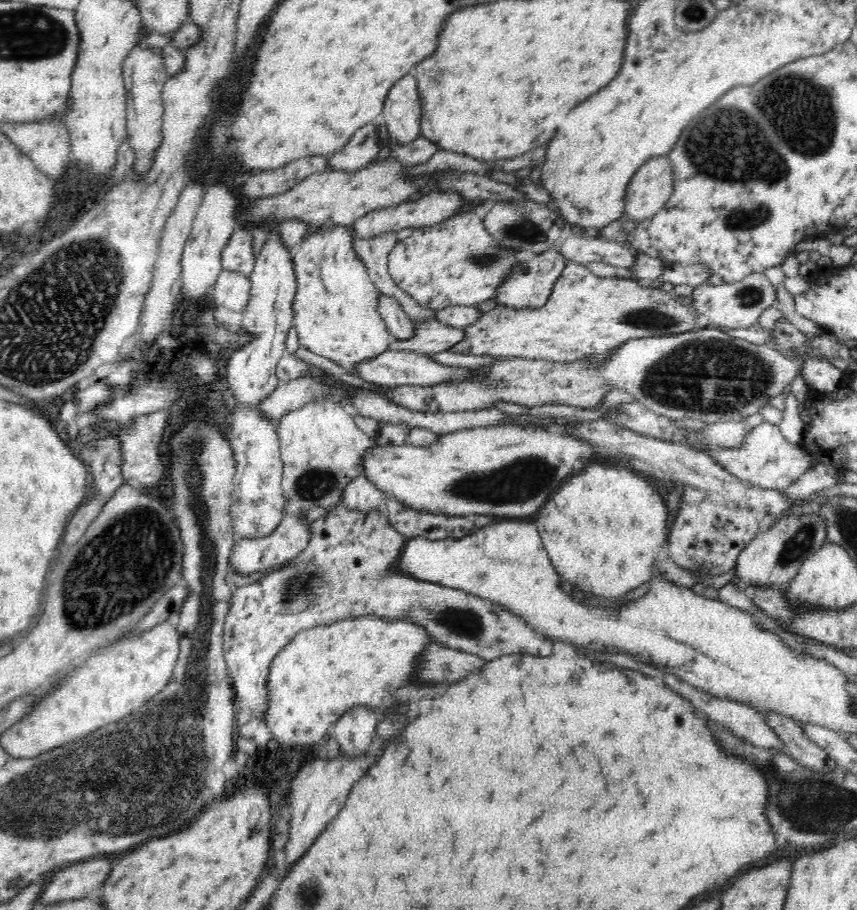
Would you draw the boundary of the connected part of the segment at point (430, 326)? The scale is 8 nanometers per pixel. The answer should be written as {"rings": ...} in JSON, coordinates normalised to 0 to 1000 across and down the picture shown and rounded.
{"rings":[[[509,351],[483,354],[484,366],[477,373],[462,373],[454,378],[462,386],[481,386],[503,390],[525,385],[540,373],[540,362],[530,360]]]}

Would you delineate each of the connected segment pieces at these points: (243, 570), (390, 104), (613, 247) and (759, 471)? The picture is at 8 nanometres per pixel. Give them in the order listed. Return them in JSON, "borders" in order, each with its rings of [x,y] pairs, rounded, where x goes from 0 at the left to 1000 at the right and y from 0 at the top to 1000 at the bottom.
{"borders":[[[[333,565],[322,579],[313,589],[300,592],[274,591],[271,599],[271,607],[267,611],[267,621],[270,626],[277,631],[299,631],[299,629],[310,629],[322,622],[340,616],[352,607],[362,593],[361,576],[354,571],[354,565],[341,566]]],[[[476,81],[454,97],[442,132],[450,140],[453,153],[473,159],[491,149],[490,131],[485,86]]],[[[674,256],[658,264],[653,278],[662,287],[677,291],[683,292],[686,288],[704,288],[730,297],[741,292],[742,284],[730,270],[705,264],[699,259],[680,259]]],[[[896,463],[877,470],[870,477],[868,488],[863,492],[833,492],[833,495],[817,492],[816,495],[828,500],[828,503],[856,523],[890,537],[908,538],[922,534],[938,519],[943,519],[943,515],[946,515],[950,509],[943,496],[938,496],[933,489],[917,485],[908,473],[908,466]]]]}

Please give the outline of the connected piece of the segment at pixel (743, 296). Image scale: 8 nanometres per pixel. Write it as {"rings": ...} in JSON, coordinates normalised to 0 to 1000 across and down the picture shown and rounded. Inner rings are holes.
{"rings":[[[877,300],[858,311],[844,311],[832,314],[821,311],[810,315],[807,321],[809,342],[819,354],[824,349],[825,357],[840,363],[861,363],[873,360],[883,354],[883,349],[894,338],[905,336],[907,322],[904,314],[896,309],[891,300]]]}

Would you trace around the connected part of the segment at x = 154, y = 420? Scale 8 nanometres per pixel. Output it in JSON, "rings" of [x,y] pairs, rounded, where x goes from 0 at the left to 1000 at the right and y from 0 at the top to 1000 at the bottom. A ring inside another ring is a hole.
{"rings":[[[182,452],[173,455],[161,456],[155,465],[142,467],[134,473],[141,490],[141,509],[139,515],[144,523],[145,532],[166,536],[180,536],[189,525],[191,516],[196,516],[196,510],[191,508],[189,490],[194,486],[191,477],[196,475],[198,466],[198,453]]]}

